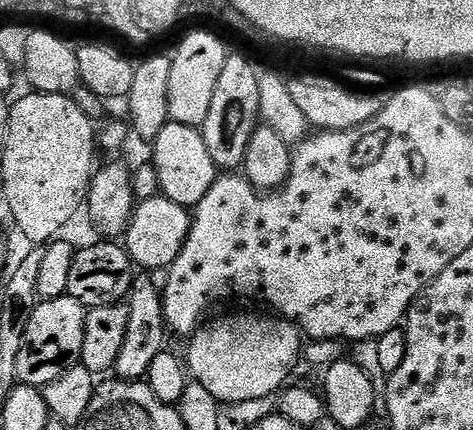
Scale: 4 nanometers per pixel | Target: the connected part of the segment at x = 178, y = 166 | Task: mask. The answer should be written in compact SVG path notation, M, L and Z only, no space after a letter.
M168 120L167 125L161 127L161 135L157 135L152 149L155 150L152 151L149 161L157 171L160 194L178 205L199 205L201 199L205 199L209 187L213 187L217 176L213 155L209 155L209 147L205 147L202 132Z

